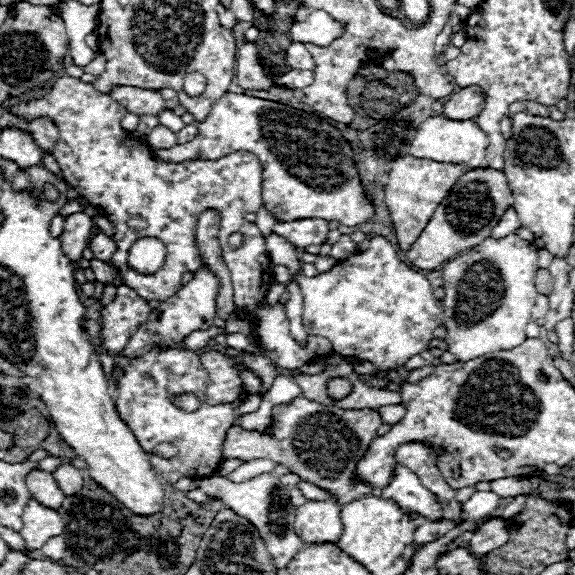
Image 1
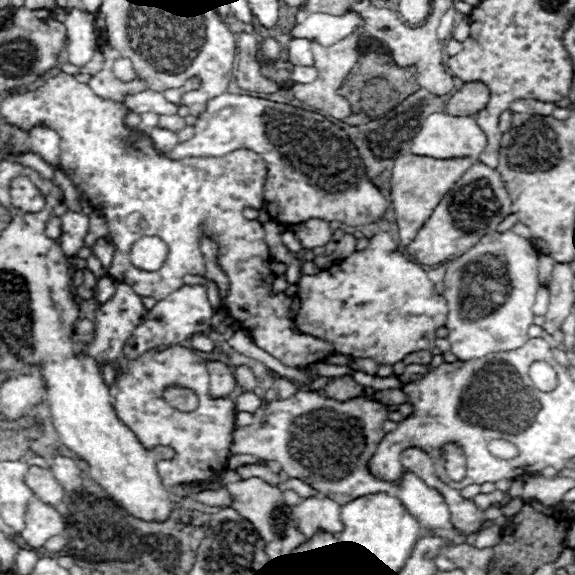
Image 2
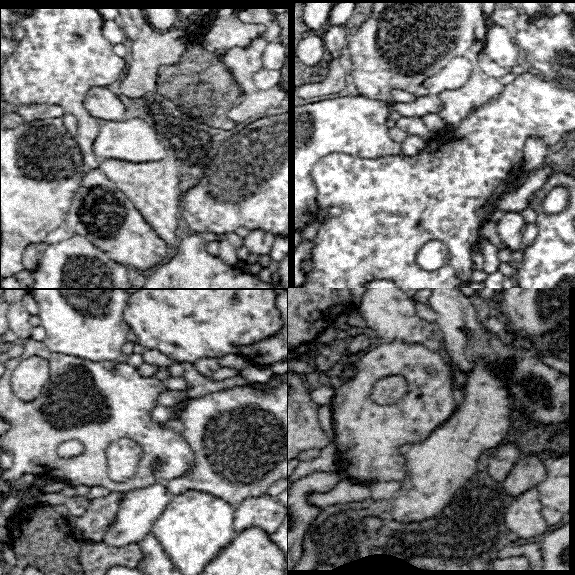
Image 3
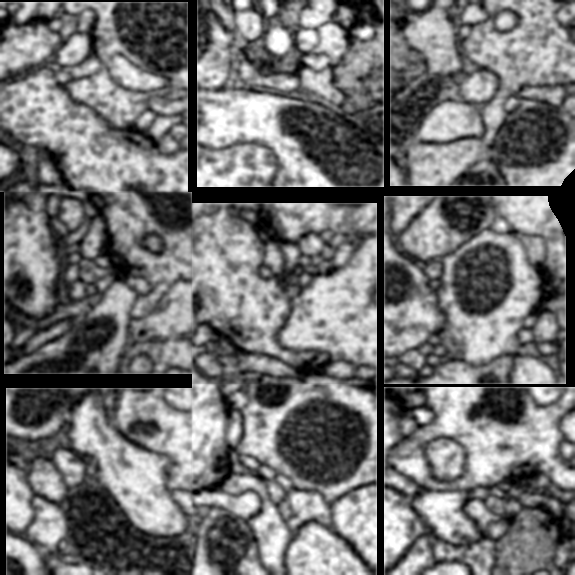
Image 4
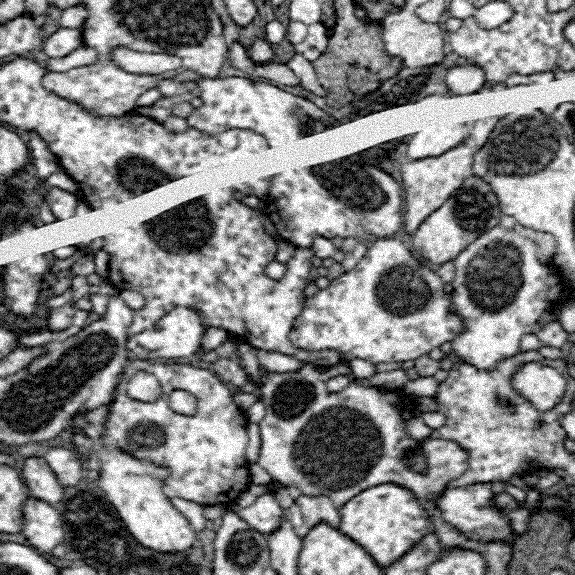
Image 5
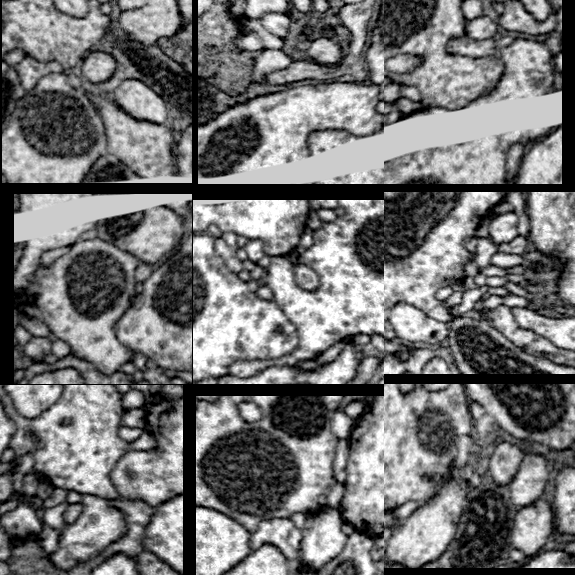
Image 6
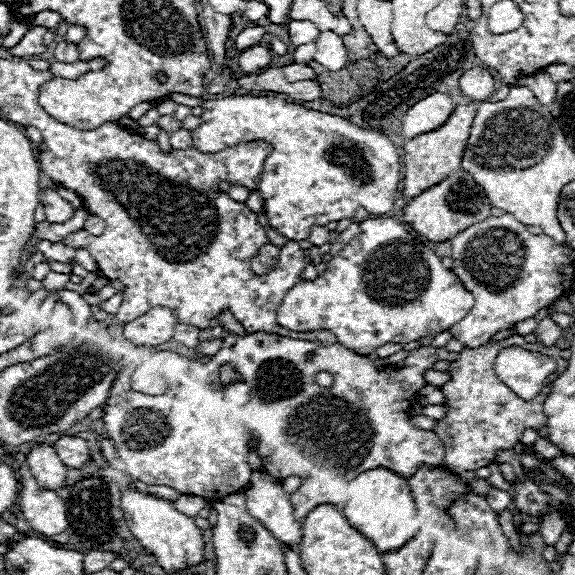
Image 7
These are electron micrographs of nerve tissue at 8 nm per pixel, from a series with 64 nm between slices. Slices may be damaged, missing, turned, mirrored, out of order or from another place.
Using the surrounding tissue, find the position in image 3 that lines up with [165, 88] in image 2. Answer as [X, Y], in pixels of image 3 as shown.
[416, 91]

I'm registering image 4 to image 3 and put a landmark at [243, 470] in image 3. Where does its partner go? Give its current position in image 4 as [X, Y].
[323, 469]

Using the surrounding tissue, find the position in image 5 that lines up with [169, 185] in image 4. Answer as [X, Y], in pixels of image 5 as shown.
[170, 165]

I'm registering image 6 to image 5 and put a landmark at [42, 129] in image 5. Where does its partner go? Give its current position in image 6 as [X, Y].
[505, 150]

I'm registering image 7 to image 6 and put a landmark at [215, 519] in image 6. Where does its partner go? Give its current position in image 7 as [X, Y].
[363, 486]

